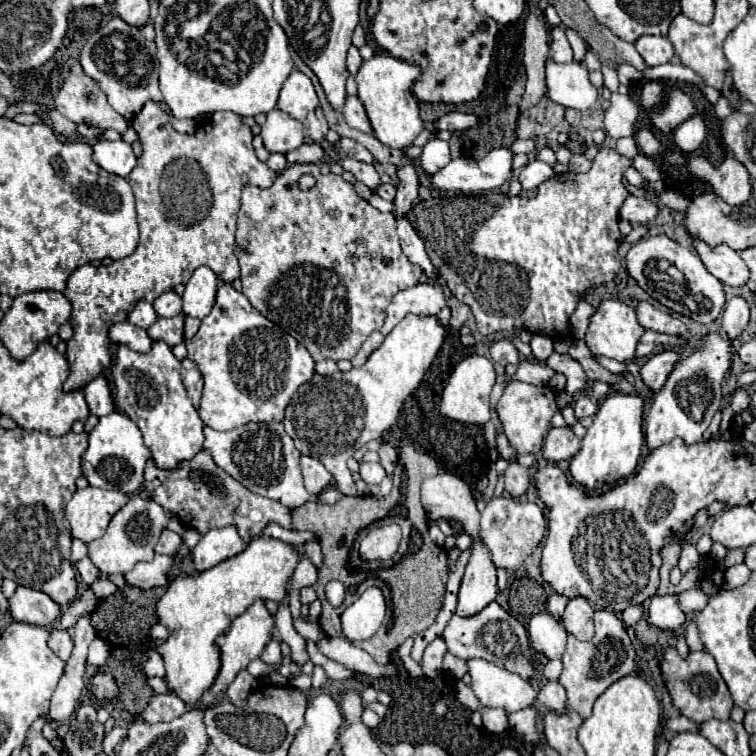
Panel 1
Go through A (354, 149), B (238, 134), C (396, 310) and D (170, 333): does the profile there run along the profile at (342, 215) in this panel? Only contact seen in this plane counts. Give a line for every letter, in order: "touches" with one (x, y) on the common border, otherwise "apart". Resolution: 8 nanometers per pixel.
A: apart
B: touches (237, 217)
C: touches (393, 297)
D: apart

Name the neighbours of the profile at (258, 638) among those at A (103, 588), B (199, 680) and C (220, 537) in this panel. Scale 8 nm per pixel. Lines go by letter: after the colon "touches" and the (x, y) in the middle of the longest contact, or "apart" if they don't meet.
A: apart
B: touches (224, 632)
C: apart

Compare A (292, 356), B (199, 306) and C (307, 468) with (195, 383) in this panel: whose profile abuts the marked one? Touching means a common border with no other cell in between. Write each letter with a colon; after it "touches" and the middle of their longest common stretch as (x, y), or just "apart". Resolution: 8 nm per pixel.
A: touches (202, 379)
B: apart
C: apart

